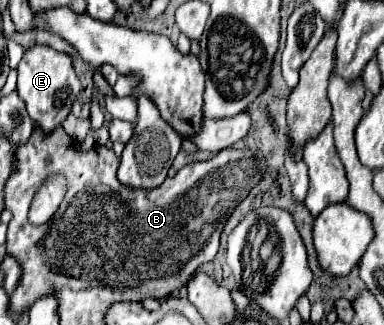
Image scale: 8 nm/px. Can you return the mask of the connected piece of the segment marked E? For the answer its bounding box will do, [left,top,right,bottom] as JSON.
[18,45,82,133]

